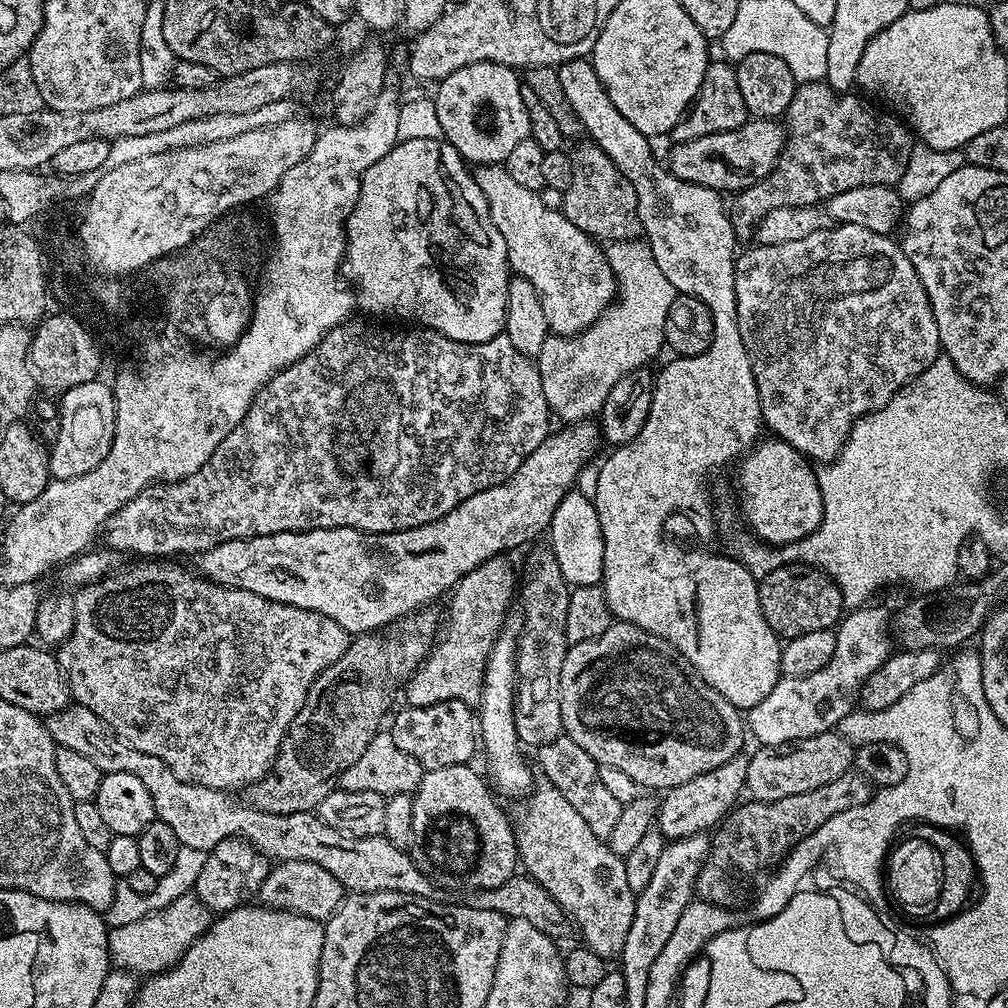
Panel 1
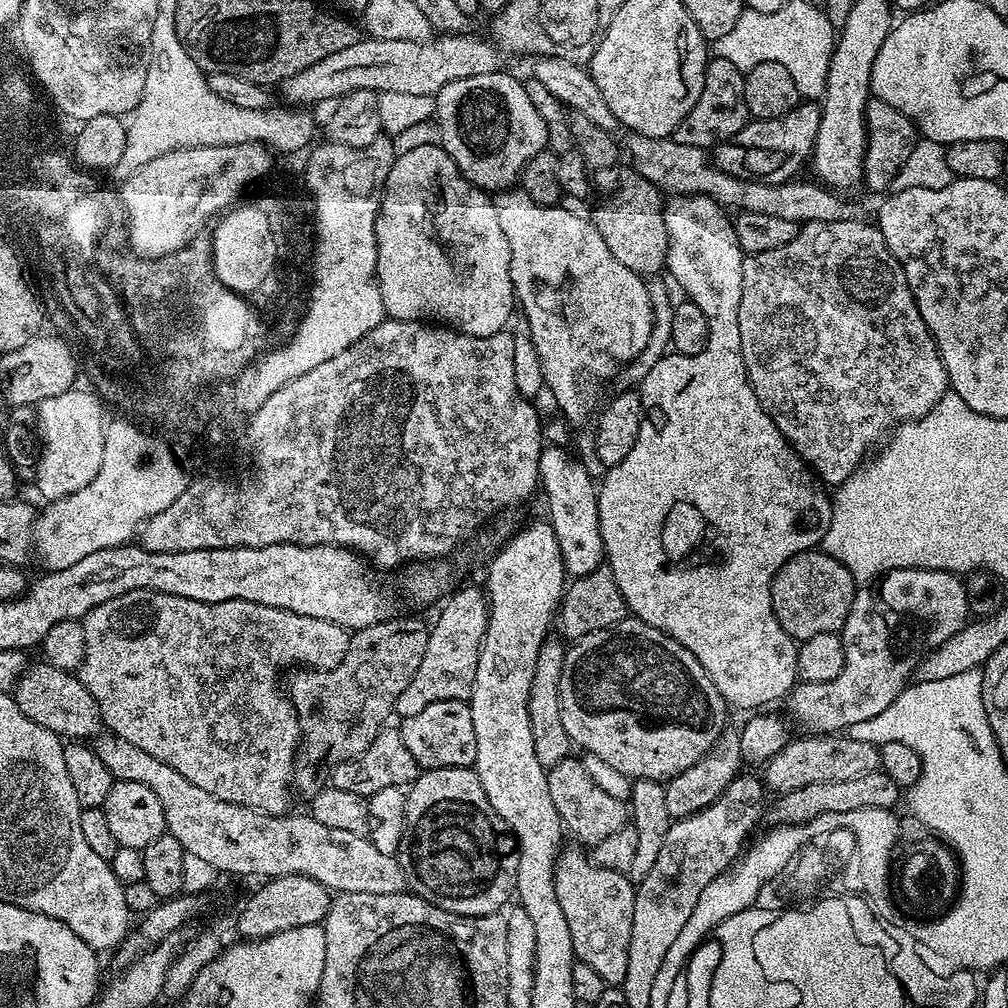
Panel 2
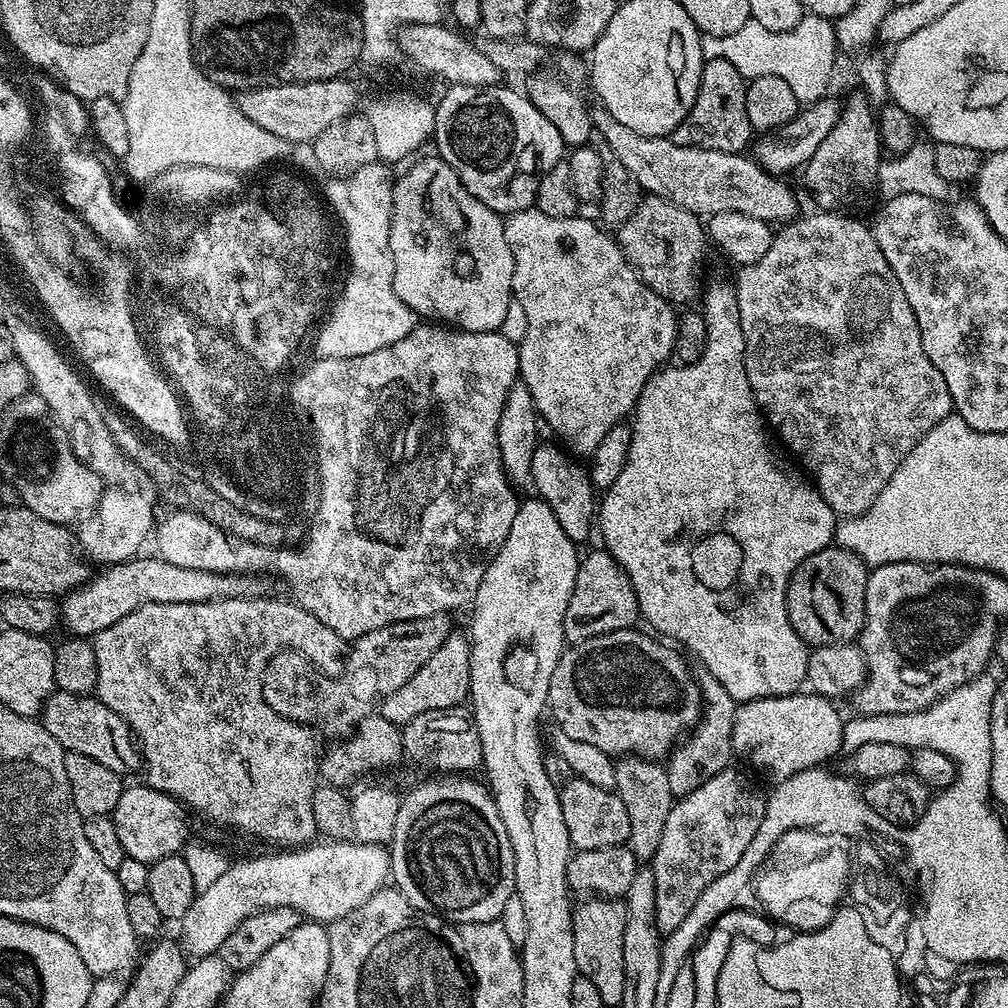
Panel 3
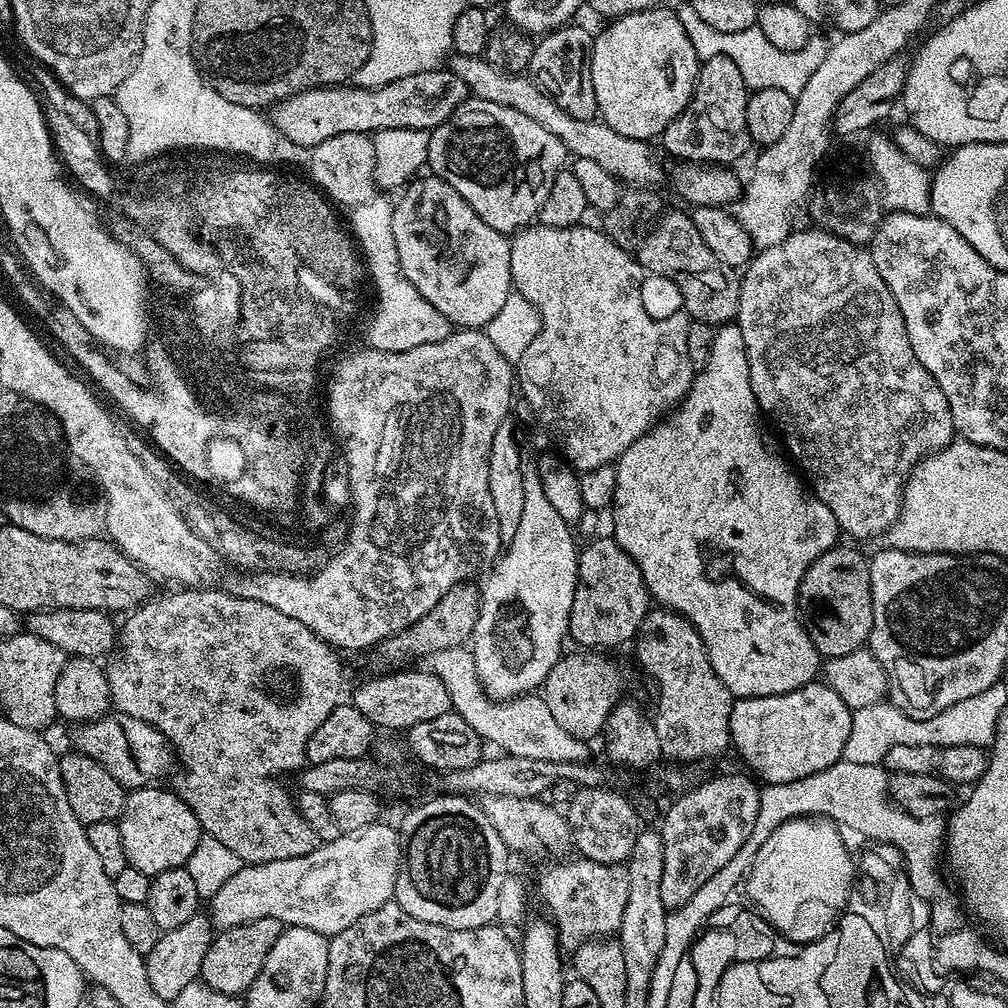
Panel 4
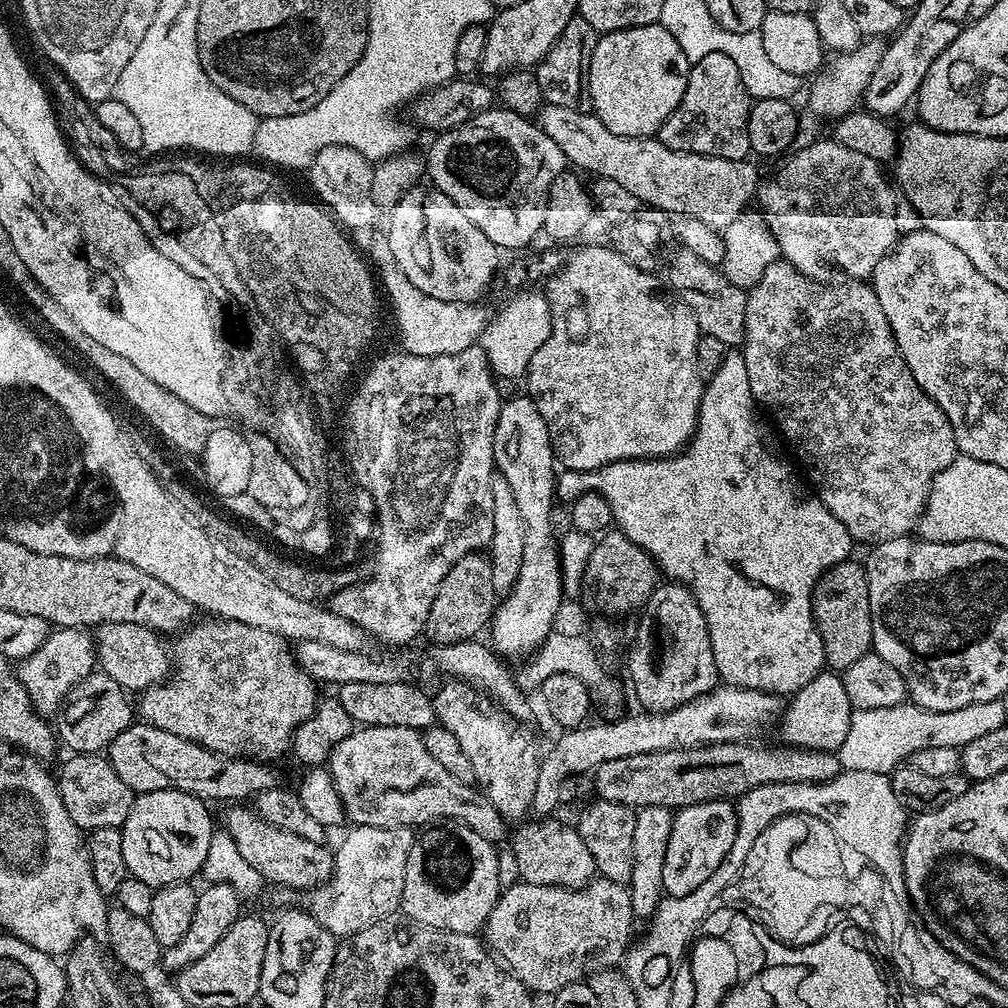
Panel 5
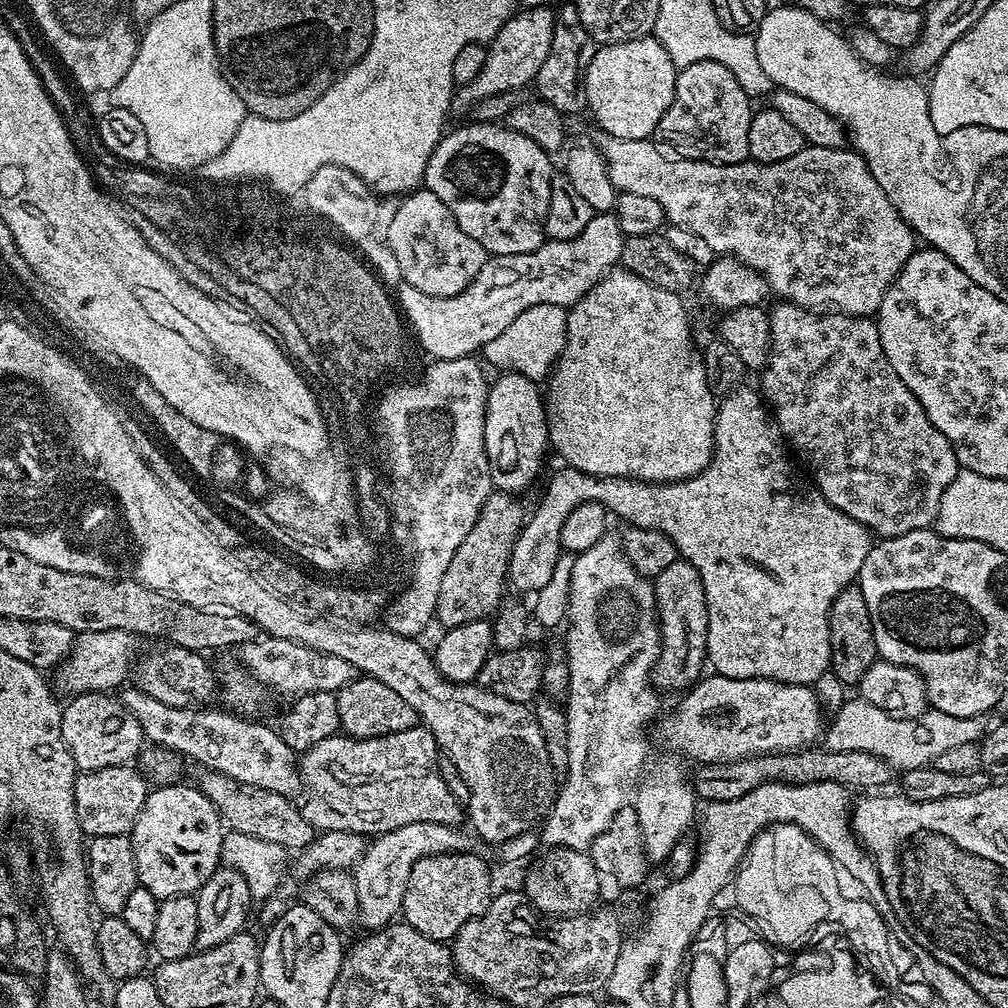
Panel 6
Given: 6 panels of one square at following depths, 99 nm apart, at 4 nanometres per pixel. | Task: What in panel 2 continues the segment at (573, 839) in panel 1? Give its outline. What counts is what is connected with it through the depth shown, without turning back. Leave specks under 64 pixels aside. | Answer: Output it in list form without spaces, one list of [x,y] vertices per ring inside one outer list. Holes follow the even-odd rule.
[[[565,847],[560,855],[556,857],[556,869],[554,870],[554,890],[558,893],[558,903],[562,905],[562,914],[566,918],[566,926],[570,926],[570,938],[572,939],[572,954],[579,963],[591,966],[595,972],[602,978],[602,982],[606,986],[623,985],[626,978],[626,962],[630,958],[630,930],[634,926],[634,898],[636,897],[636,889],[633,881],[629,879],[623,872],[615,872],[609,868],[598,866],[595,859],[591,855],[588,856],[583,847],[576,848]]]

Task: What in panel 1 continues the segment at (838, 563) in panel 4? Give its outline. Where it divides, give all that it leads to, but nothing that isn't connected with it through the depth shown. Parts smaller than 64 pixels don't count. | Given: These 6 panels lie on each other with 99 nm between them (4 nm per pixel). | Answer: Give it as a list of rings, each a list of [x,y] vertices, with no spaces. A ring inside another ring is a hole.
[[[783,564],[778,570],[770,570],[764,573],[763,576],[759,577],[758,583],[760,585],[760,589],[758,590],[758,602],[762,606],[762,618],[766,618],[770,630],[774,630],[781,641],[789,640],[790,638],[798,638],[798,634],[811,634],[814,630],[826,630],[827,628],[835,629],[845,615],[846,609],[844,607],[844,599],[838,590],[838,586],[823,572],[823,570],[815,568],[813,564]]]

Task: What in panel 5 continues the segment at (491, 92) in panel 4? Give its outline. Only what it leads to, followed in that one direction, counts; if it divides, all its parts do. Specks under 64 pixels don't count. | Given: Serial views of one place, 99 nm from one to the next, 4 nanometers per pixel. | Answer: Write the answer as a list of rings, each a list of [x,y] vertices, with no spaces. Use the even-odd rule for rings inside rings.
[[[545,103],[534,117],[549,138],[558,142],[558,150],[562,150],[565,161],[573,169],[581,173],[592,172],[593,177],[601,176],[619,182],[625,190],[630,190],[634,198],[638,198],[641,205],[661,208],[667,214],[698,218],[698,222],[706,222],[706,226],[723,230],[738,218],[738,214],[749,207],[752,195],[760,184],[760,176],[756,168],[748,160],[727,160],[717,156],[703,156],[693,152],[679,152],[670,150],[659,138],[641,138],[638,136],[619,136],[606,126],[592,112],[566,110],[566,106],[554,106]]]

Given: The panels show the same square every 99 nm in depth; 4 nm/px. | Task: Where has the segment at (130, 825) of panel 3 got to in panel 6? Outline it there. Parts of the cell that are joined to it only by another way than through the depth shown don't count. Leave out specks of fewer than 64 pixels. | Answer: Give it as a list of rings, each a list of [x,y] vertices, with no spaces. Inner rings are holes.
[[[187,782],[153,787],[130,833],[139,887],[150,890],[150,894],[160,900],[171,896],[191,896],[199,892],[210,874],[214,874],[217,868],[221,867],[220,850],[225,831],[225,825],[215,806],[199,787],[192,785],[191,788]]]

